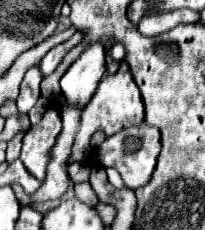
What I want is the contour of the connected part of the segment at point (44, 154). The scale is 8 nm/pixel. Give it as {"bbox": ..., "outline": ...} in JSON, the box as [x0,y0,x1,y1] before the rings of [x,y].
{"bbox":[21,105,61,181],"outline":[[[49,105],[43,119],[37,125],[33,125],[23,137],[21,161],[41,181],[45,179],[51,149],[55,145],[55,135],[59,135],[59,131],[61,131],[61,113],[57,111],[55,105]]]}

